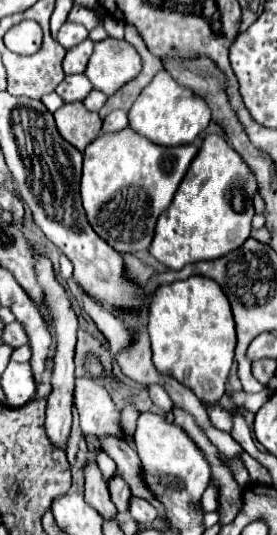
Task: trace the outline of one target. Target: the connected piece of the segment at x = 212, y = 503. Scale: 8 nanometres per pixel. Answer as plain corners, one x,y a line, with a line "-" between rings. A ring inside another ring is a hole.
209,486
201,498
201,507
205,513
212,512
218,509
218,489
214,486

